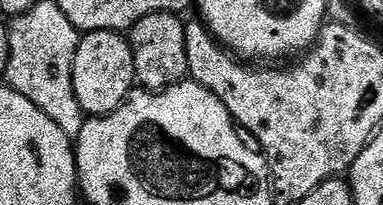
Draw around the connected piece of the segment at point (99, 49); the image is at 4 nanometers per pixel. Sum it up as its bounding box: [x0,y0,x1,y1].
[73,30,136,117]

